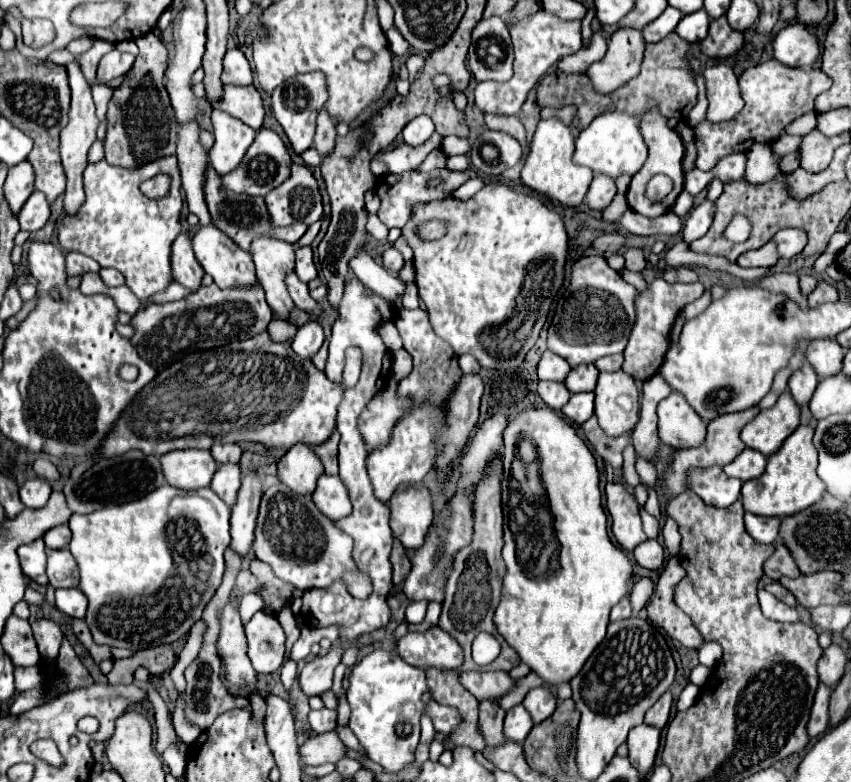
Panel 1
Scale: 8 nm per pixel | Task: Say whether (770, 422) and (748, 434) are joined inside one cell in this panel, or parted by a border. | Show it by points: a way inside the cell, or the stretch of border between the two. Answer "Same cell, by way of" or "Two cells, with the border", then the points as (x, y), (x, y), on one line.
Same cell, by way of (758, 424)

